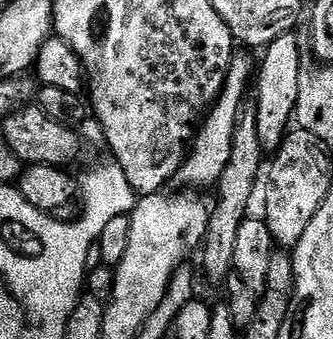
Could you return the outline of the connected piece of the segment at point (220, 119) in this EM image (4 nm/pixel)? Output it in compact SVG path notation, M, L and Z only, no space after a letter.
M241 54L234 55L229 73L225 79L225 89L221 91L216 104L209 109L203 123L198 127L192 141L191 147L186 155L181 168L175 177L175 184L181 190L201 190L197 188L212 189L217 181L221 179L223 170L231 162L231 146L235 138L235 126L241 113L243 105L246 103L245 87L250 87L255 76L255 64Z

